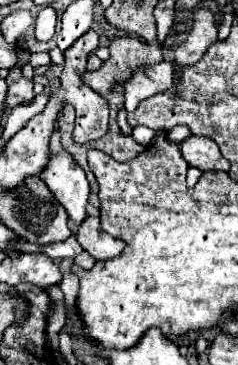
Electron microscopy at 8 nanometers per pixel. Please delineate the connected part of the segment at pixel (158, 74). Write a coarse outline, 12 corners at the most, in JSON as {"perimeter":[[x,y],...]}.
{"perimeter":[[174,65],[142,67],[126,83],[126,111],[174,83]]}

